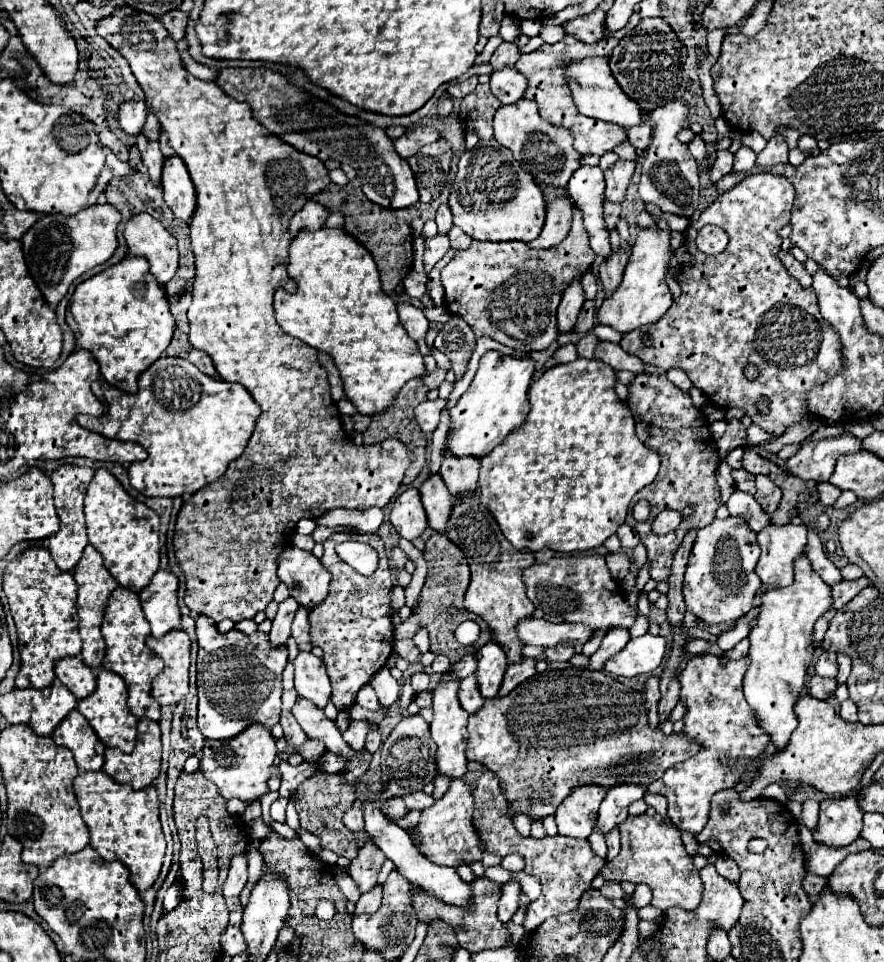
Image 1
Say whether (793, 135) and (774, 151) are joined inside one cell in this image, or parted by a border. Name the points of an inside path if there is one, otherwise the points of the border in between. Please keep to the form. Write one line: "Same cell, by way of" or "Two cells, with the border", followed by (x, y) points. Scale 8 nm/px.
Two cells, with the border (776, 134), (783, 135), (783, 137), (785, 137), (789, 151)

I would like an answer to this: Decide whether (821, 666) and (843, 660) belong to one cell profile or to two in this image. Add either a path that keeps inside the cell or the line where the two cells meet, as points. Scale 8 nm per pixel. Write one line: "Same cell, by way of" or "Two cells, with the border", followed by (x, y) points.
Two cells, with the border (836, 680), (838, 678), (839, 673), (837, 652)

